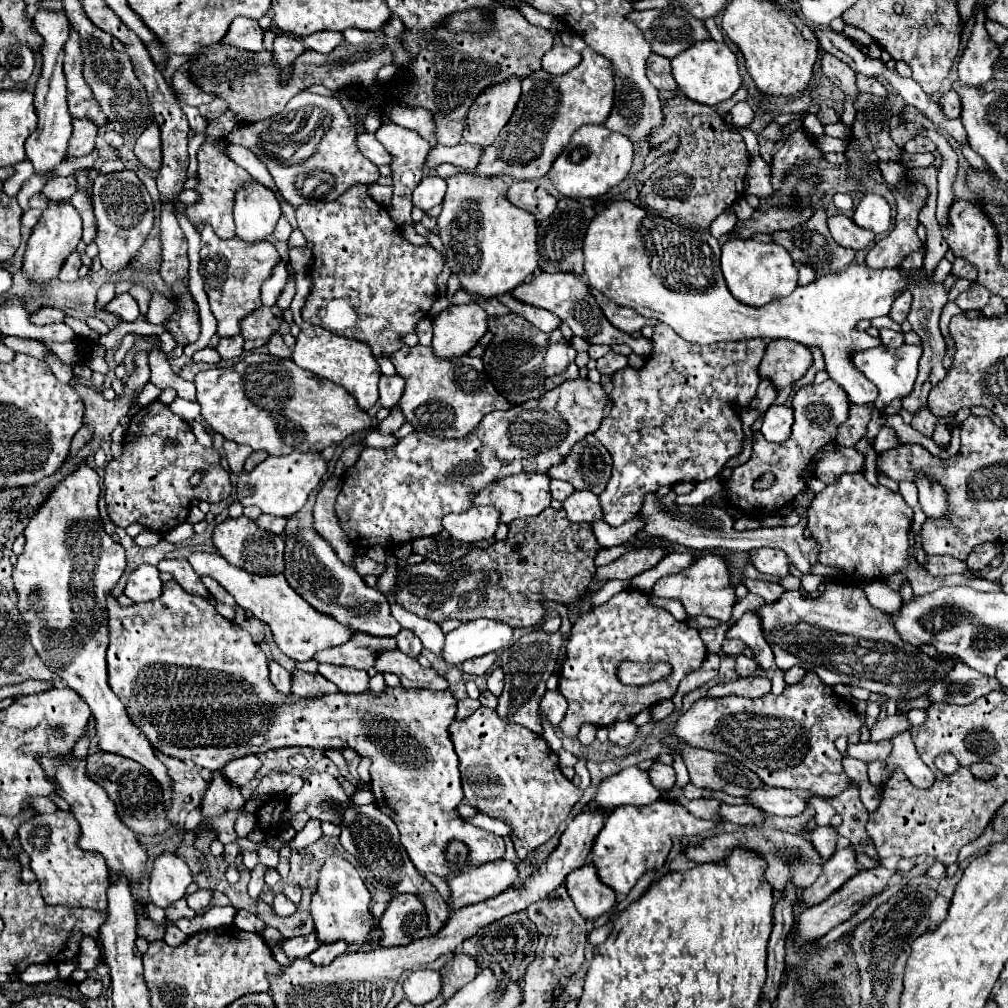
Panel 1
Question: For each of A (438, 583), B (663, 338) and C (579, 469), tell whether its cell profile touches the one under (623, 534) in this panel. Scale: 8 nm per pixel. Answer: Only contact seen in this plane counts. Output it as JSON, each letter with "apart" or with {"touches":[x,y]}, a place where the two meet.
{"A":{"touches":[595,536]},"B":{"touches":[621,524]},"C":"apart"}

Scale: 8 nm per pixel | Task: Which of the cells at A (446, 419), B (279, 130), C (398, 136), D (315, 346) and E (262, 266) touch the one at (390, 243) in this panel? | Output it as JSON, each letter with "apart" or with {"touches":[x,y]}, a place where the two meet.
{"A":{"touches":[396,350]},"B":{"touches":[335,198]},"C":{"touches":[392,219]},"D":{"touches":[339,334]},"E":"apart"}

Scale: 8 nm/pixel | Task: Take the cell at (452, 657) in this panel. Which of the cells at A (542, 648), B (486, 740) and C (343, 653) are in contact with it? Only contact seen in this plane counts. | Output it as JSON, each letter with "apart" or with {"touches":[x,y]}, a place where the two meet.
{"A":{"touches":[506,645]},"B":"apart","C":"apart"}

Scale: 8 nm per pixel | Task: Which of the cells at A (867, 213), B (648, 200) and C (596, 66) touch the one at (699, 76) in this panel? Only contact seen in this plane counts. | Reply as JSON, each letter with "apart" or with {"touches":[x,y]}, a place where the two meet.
{"A":"apart","B":{"touches":[695,100]},"C":"apart"}

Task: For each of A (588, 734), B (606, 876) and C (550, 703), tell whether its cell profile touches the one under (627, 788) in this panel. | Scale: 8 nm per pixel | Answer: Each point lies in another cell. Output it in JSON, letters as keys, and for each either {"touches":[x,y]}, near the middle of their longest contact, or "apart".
{"A":"apart","B":{"touches":[634,805]},"C":"apart"}

